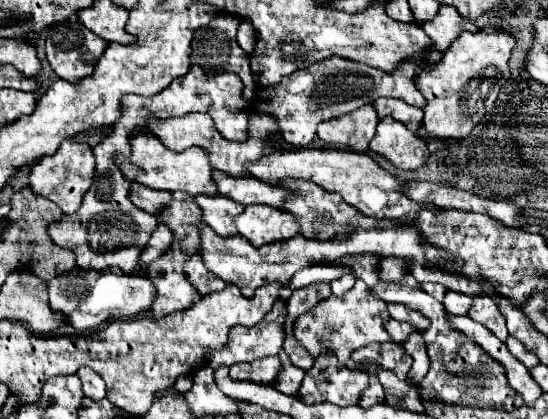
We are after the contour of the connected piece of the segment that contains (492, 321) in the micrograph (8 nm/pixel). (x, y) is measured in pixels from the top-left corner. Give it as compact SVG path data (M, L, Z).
M473 296L473 306L469 308L467 316L491 330L501 342L505 342L505 338L509 336L505 328L505 318L501 316L497 304L489 296Z

